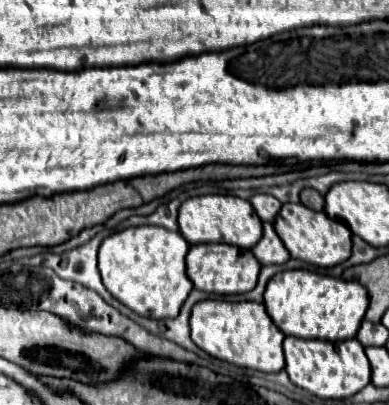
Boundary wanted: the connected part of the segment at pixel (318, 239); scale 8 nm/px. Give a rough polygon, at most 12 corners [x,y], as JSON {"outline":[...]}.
{"outline":[[284,204],[274,230],[292,258],[336,266],[352,232],[326,212]]}

